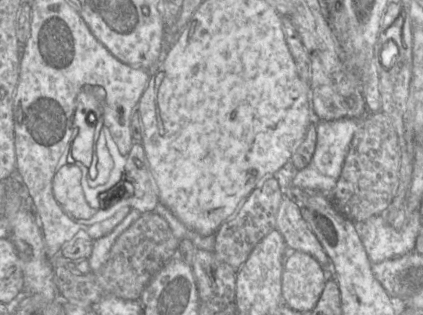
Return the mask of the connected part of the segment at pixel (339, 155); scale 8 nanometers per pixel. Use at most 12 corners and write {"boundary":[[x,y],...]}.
{"boundary":[[317,120],[293,186],[331,193],[360,120]]}

